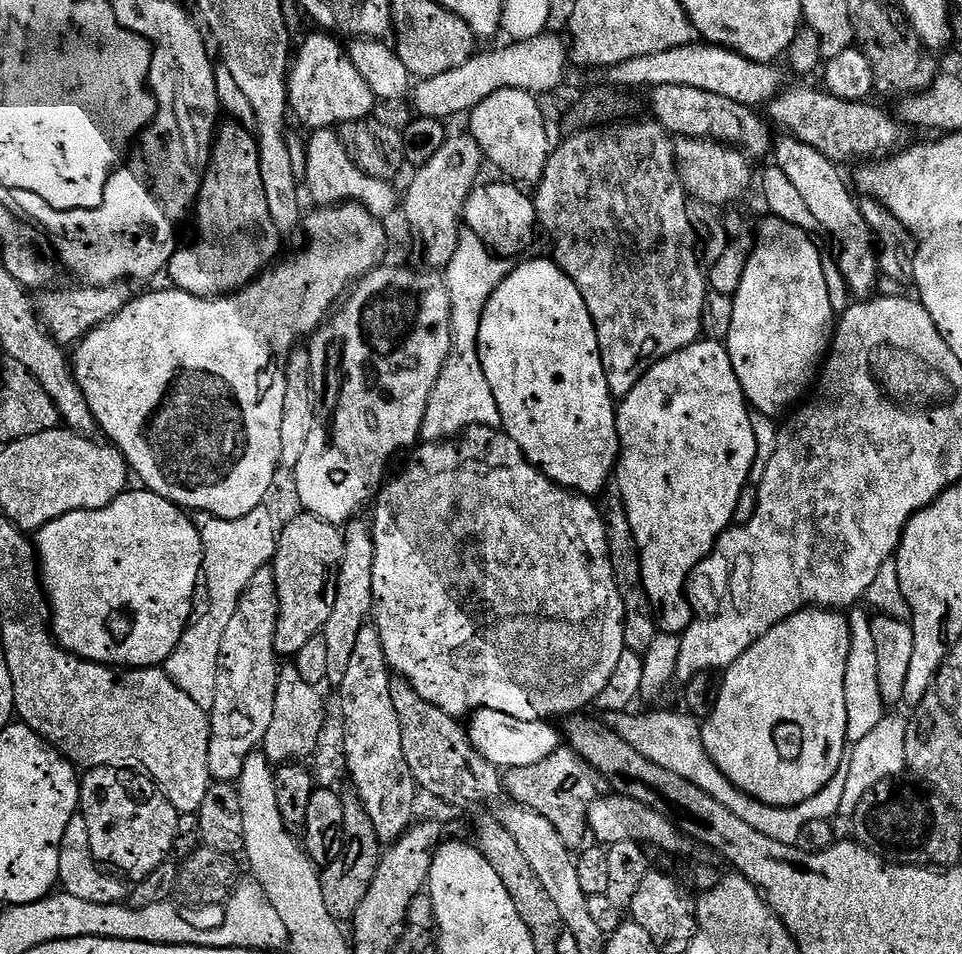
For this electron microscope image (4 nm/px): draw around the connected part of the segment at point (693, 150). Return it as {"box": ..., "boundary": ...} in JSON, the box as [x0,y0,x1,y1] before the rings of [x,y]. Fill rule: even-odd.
{"box":[676,140,753,206],"boundary":[[[676,140],[676,167],[684,179],[685,189],[691,199],[707,204],[723,206],[734,203],[752,184],[751,163],[753,161],[741,149],[718,140]]]}

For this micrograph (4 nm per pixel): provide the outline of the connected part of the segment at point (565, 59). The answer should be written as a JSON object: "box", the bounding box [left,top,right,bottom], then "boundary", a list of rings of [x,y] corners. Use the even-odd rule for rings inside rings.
{"box":[410,34,570,121],"boundary":[[[545,34],[509,43],[509,48],[500,48],[497,52],[481,51],[458,66],[458,70],[421,79],[411,93],[410,104],[421,116],[445,121],[452,114],[471,113],[473,108],[486,102],[490,94],[498,94],[498,90],[517,88],[533,94],[552,92],[563,82],[570,67],[570,48],[563,42],[556,36]]]}

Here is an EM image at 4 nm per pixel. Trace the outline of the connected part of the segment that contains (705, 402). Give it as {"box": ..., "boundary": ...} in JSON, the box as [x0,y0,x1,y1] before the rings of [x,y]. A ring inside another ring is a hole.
{"box":[614,338,756,634],"boundary":[[[701,338],[696,343],[662,358],[644,375],[626,394],[618,404],[616,409],[616,429],[620,435],[620,458],[618,467],[614,473],[615,483],[620,483],[618,495],[623,503],[626,514],[630,518],[630,526],[634,538],[638,542],[640,551],[640,561],[642,562],[642,578],[646,586],[646,594],[650,598],[653,608],[656,610],[658,624],[665,633],[683,634],[685,630],[692,625],[693,618],[688,614],[687,605],[684,599],[681,599],[681,587],[684,586],[684,579],[690,570],[694,570],[711,554],[713,546],[720,541],[721,536],[728,531],[730,525],[736,518],[736,507],[738,498],[742,490],[749,484],[748,475],[756,461],[756,443],[754,442],[754,426],[752,425],[752,412],[750,405],[744,398],[744,391],[738,382],[734,356],[731,351],[724,349],[725,345],[718,340],[709,340]]]}

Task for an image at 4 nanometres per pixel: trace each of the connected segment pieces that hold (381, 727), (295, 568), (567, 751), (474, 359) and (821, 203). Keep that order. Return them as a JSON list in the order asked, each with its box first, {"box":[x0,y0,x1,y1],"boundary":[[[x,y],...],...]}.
[{"box":[338,622,417,842],"boundary":[[[369,622],[354,641],[354,654],[338,686],[338,693],[346,716],[347,775],[382,842],[397,840],[417,819],[416,779],[412,777],[402,748],[402,726],[398,726],[394,698],[390,698],[393,679],[394,673],[388,666],[380,631],[375,623]]]},{"box":[270,511,344,658],"boundary":[[[301,511],[288,525],[281,527],[276,541],[276,558],[270,567],[276,575],[278,586],[278,604],[280,617],[278,618],[278,630],[276,631],[277,657],[295,658],[298,650],[310,642],[310,638],[321,635],[324,624],[330,622],[330,614],[334,610],[334,598],[336,587],[340,577],[340,567],[344,557],[344,534],[337,525],[326,522],[317,516],[311,516],[309,512]]]},{"box":[502,746,602,850],"boundary":[[[562,746],[550,754],[550,758],[536,762],[534,766],[507,769],[502,780],[503,791],[507,795],[509,792],[515,803],[530,806],[530,810],[538,810],[538,814],[550,818],[550,822],[554,822],[554,830],[562,834],[573,850],[583,849],[586,844],[584,839],[589,839],[588,808],[598,798],[600,784],[602,788],[601,777],[595,770],[567,746]]]},{"box":[420,230,514,444],"boundary":[[[464,230],[460,233],[460,245],[454,250],[454,258],[450,265],[450,287],[452,290],[452,349],[442,366],[442,374],[438,374],[438,382],[434,382],[434,390],[430,394],[430,402],[426,406],[426,414],[422,418],[420,440],[425,444],[439,444],[445,440],[459,437],[469,428],[500,428],[498,402],[494,402],[494,390],[490,390],[490,382],[486,382],[486,374],[482,370],[480,351],[478,350],[478,332],[482,326],[482,314],[486,302],[498,290],[502,281],[512,273],[514,264],[511,259],[495,255],[486,247],[478,234]]]},{"box":[774,134,882,298],"boundary":[[[784,134],[781,137],[781,140],[779,137],[774,144],[775,167],[781,168],[786,174],[786,178],[790,178],[790,182],[794,182],[794,187],[802,193],[802,198],[805,200],[810,214],[814,214],[817,225],[821,229],[825,228],[840,243],[840,272],[844,275],[849,290],[856,295],[856,298],[871,297],[877,291],[878,281],[882,276],[878,259],[878,244],[862,214],[857,197],[852,197],[853,189],[850,184],[850,189],[848,189],[848,184],[844,181],[843,174],[840,173],[843,171],[838,167],[836,161],[826,158],[826,154],[814,150],[814,146],[806,146],[806,142],[796,139],[795,136]]]}]

